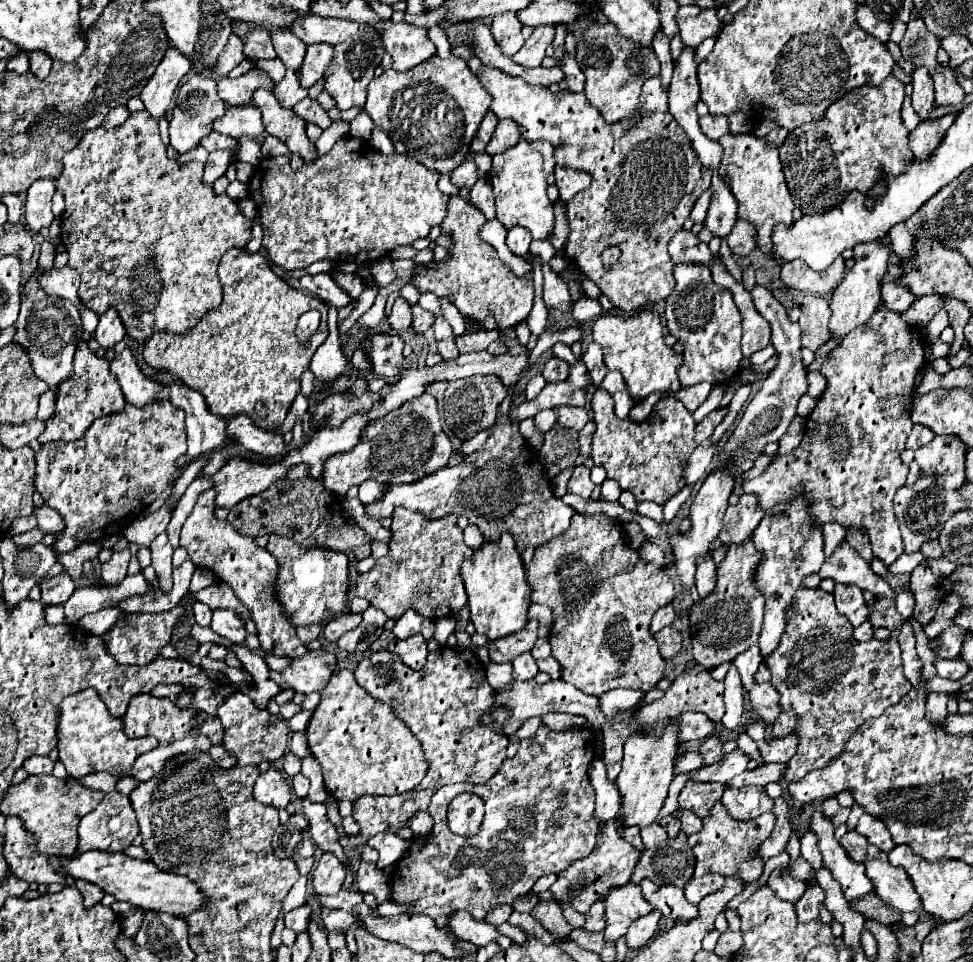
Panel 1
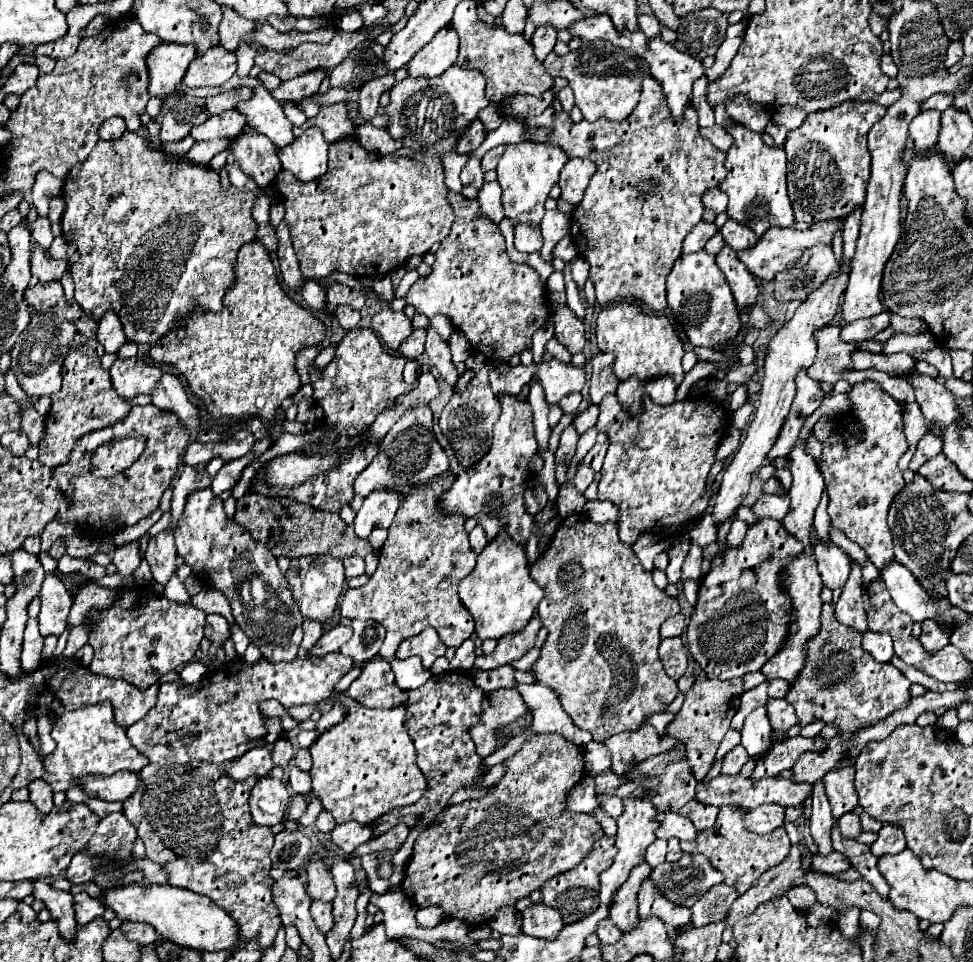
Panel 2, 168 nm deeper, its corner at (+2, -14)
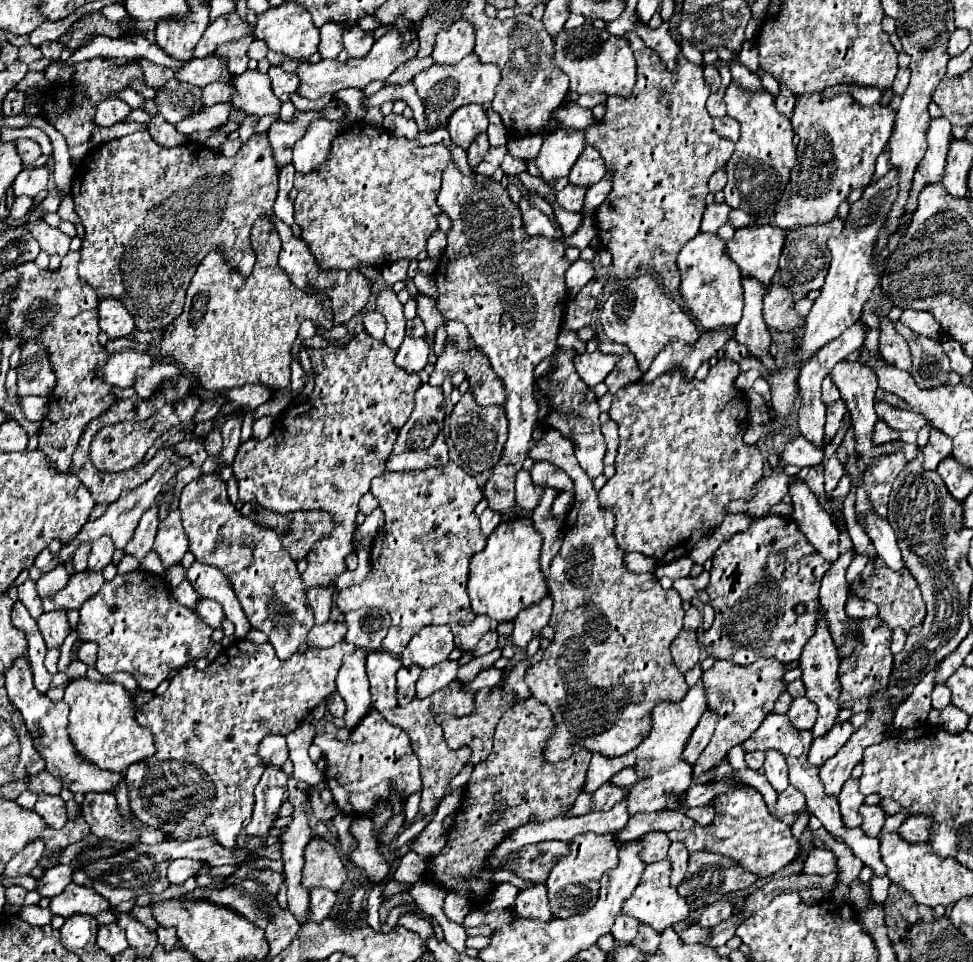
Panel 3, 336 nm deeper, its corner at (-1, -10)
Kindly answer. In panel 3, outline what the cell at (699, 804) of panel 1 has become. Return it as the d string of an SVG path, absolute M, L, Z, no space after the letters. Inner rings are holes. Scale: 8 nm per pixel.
M696 806L696 808L688 808L686 816L690 816L696 824L706 826L714 820L714 808L712 806Z

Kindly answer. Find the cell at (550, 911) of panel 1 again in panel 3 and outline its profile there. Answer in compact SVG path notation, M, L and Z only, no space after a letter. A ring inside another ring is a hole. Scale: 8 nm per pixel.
M534 884L532 888L520 890L514 910L518 916L526 918L526 920L542 920L548 922L552 920L552 912L550 912L550 904L548 904L548 896L546 896L546 888L544 884Z

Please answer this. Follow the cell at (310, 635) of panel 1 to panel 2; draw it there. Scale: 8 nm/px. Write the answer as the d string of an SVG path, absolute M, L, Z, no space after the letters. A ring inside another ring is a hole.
M305 620L303 622L303 642L301 642L301 646L303 648L311 648L319 638L321 638L321 634L323 634L323 624L317 624L317 622L313 622L313 620Z

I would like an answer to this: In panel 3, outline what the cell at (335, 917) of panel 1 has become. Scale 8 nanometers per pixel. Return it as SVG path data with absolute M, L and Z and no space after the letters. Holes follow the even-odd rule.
M326 888L310 890L310 920L322 922L330 916L336 902L336 894Z

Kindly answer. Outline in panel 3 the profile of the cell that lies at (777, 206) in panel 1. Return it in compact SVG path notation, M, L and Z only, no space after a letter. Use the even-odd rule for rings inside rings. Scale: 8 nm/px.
M730 84L724 96L724 104L726 104L726 114L736 118L742 128L742 136L736 142L736 150L730 162L726 164L728 172L728 184L724 188L726 202L732 208L752 214L756 218L774 216L776 206L780 204L786 192L786 186L790 184L790 172L796 166L792 124L786 116L776 112L774 98L766 90L752 94L738 90L734 84Z

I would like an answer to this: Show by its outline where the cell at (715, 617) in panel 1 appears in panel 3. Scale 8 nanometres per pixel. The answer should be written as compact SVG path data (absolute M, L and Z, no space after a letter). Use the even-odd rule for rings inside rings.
M762 516L748 530L734 534L714 552L710 582L706 592L716 612L714 624L702 634L702 646L714 660L730 660L748 666L758 658L776 658L780 662L798 660L808 636L812 636L816 620L818 588L824 572L830 568L790 516Z

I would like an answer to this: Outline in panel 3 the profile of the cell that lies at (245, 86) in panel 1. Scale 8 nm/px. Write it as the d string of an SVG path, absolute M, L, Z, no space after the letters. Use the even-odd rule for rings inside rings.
M212 82L208 86L204 86L204 106L214 106L218 102L230 102L232 94L234 94L234 86L230 82Z

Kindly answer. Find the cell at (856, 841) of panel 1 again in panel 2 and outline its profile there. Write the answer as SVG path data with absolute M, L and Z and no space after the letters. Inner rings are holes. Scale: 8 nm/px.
M831 852L829 856L813 856L811 868L821 874L839 874L847 868L851 868L847 856L841 856L839 852Z

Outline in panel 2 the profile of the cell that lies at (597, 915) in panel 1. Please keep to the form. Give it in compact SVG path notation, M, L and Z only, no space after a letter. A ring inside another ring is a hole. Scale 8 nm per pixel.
M605 918L605 920L599 922L597 936L599 936L599 940L601 940L603 944L615 944L615 942L623 936L623 932L621 932L609 918Z

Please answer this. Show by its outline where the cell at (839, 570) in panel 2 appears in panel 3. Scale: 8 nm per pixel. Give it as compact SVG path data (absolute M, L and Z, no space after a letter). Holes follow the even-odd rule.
M796 476L790 484L790 498L794 504L792 518L796 520L798 528L816 548L816 552L834 564L840 556L840 530L836 528L832 518L820 508L818 498L810 492L810 488L802 484Z

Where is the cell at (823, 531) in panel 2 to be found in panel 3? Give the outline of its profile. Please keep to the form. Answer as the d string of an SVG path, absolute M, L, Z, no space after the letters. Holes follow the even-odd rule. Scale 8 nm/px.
M832 456L828 462L826 462L826 466L824 466L824 490L826 490L826 494L830 494L836 486L838 486L838 480L840 480L840 476L842 476L842 472L844 472L844 468L842 468L842 462L836 458L836 456Z

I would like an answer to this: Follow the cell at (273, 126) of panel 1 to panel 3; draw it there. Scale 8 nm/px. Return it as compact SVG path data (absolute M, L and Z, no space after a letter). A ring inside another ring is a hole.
M246 70L240 76L232 78L236 92L232 94L232 106L252 114L252 116L266 116L280 112L280 100L274 96L270 88L270 80L266 74L258 70Z

